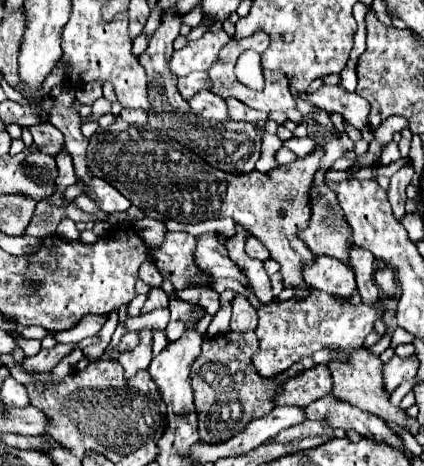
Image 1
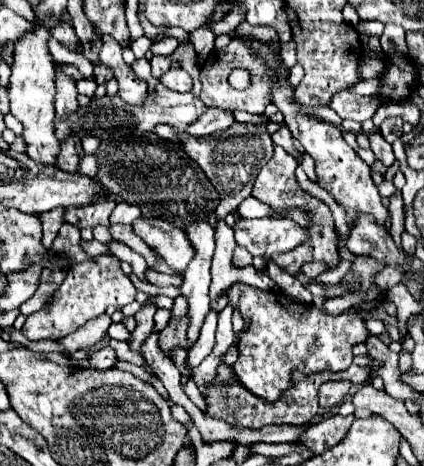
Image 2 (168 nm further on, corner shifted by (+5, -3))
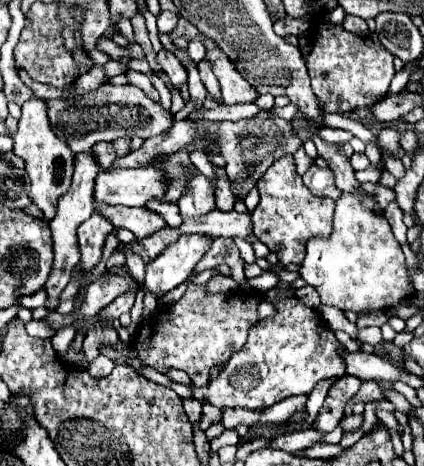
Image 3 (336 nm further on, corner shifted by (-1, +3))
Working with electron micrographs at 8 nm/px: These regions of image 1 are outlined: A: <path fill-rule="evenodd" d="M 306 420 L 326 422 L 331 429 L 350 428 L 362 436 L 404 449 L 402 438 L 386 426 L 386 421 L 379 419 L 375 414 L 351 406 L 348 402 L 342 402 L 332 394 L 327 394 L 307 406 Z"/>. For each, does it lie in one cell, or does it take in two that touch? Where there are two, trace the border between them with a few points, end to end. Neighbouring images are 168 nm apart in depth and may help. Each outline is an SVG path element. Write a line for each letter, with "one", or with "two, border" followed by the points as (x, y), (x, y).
A: one

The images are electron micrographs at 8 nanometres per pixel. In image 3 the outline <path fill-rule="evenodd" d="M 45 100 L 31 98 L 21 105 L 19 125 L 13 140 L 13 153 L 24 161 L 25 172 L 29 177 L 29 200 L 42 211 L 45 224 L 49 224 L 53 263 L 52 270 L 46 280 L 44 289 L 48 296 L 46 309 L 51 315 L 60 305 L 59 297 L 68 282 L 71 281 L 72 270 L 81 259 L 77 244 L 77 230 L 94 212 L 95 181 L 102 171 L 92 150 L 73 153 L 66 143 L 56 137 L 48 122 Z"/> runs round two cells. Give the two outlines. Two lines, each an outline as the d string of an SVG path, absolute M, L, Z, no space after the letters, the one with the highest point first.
M31 98L21 105L19 125L13 140L13 153L24 161L25 172L29 177L29 200L42 211L45 224L49 224L56 216L58 200L63 197L72 182L74 173L74 153L66 143L56 137L48 122L45 100Z
M84 150L74 154L74 173L72 182L68 192L60 197L58 200L56 216L52 218L49 223L52 250L53 250L53 263L52 270L46 280L44 289L48 296L46 301L46 309L51 315L56 312L60 305L59 297L63 289L66 288L68 282L71 281L72 270L79 264L81 259L80 249L77 244L77 230L81 223L84 223L94 212L94 195L95 195L95 181L97 175L102 171L99 162L97 162L95 153L92 150Z

